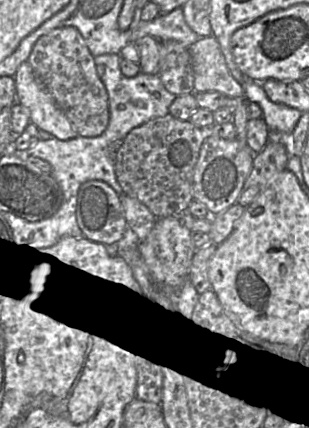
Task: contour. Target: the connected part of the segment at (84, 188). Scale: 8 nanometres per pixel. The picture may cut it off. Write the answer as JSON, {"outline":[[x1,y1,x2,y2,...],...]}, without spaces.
{"outline":[[99,180,81,185,76,203,76,222,83,238,106,246,116,245,128,228,120,196]]}

